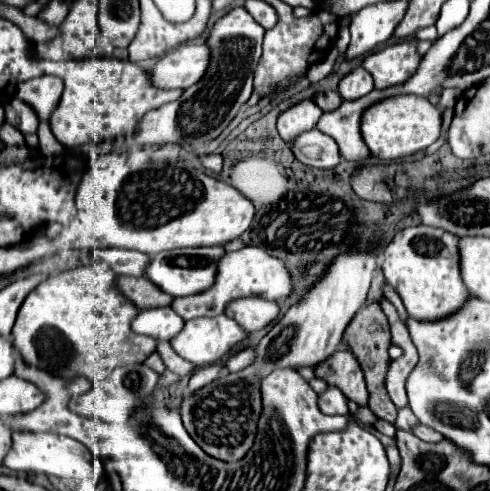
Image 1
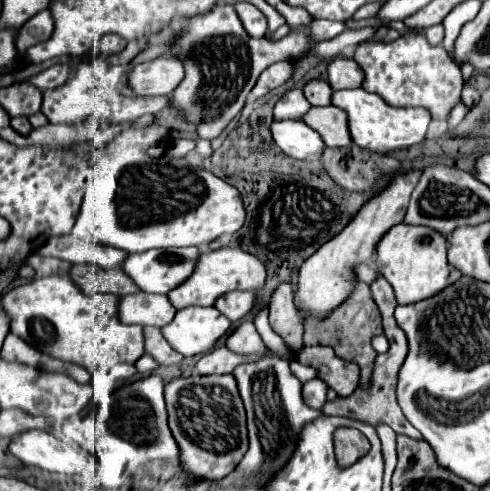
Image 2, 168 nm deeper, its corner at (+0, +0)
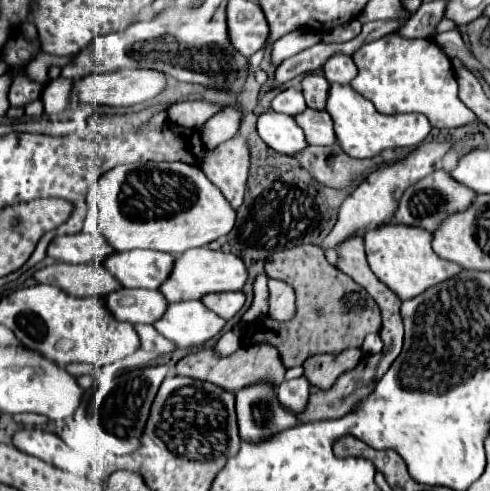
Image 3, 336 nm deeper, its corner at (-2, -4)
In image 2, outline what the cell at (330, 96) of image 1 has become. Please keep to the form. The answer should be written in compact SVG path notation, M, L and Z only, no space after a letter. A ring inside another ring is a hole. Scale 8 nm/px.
M310 80L304 86L304 96L308 98L308 102L312 106L328 106L330 96L332 96L332 88L326 80Z

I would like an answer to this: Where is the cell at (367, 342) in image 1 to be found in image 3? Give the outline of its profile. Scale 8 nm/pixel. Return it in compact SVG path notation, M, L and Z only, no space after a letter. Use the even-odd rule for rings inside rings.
M296 246L290 250L274 252L266 260L266 274L288 282L296 292L296 316L290 322L276 322L264 316L246 326L244 346L254 340L268 342L278 348L280 360L286 368L302 366L306 358L314 354L338 354L346 348L362 348L366 334L380 332L380 310L374 298L358 286L350 276L334 268L322 248L318 246Z

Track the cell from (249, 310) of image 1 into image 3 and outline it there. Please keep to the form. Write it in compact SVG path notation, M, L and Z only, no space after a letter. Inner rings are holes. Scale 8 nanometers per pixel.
M220 292L220 294L208 294L202 298L202 302L212 310L216 312L218 316L222 316L224 320L230 320L234 318L244 302L246 302L246 294L244 292Z

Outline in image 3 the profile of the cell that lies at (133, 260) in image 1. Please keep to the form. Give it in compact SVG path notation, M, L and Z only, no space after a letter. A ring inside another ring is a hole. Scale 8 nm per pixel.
M84 232L58 236L48 246L48 256L66 264L102 264L110 254L114 254L114 250L102 236L90 236Z

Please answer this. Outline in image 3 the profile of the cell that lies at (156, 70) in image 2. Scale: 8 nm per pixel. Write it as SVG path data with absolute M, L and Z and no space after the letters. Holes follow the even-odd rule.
M118 70L118 72L108 72L108 74L90 74L82 80L78 80L76 86L76 96L80 102L86 104L104 104L104 106L134 106L146 100L156 98L164 88L166 88L168 76L158 70Z

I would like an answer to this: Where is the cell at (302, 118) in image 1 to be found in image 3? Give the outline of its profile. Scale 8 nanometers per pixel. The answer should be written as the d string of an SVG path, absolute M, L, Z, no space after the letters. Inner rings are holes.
M286 88L272 100L272 110L288 116L296 116L306 110L306 102L300 88Z

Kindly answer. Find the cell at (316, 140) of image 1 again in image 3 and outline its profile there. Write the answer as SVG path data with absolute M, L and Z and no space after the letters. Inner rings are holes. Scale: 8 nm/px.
M264 112L258 118L258 134L260 138L280 154L298 154L302 148L306 148L306 138L302 128L298 128L296 120L286 114L278 112Z

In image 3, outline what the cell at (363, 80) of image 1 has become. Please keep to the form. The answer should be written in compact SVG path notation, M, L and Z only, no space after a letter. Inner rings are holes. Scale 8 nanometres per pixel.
M332 56L322 70L330 84L350 84L358 76L356 64L350 56Z

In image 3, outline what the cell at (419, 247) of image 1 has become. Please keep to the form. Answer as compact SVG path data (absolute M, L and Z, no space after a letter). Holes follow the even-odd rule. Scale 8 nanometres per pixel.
M388 222L380 228L368 230L364 234L364 246L366 246L366 256L372 272L390 290L394 290L400 300L410 300L422 294L426 288L432 288L434 284L440 284L442 280L448 280L450 276L456 276L458 272L462 272L458 264L442 260L432 250L432 234L426 232L424 228Z

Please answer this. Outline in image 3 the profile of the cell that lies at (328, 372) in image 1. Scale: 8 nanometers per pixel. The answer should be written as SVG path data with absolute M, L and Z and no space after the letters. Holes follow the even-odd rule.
M348 348L338 356L332 354L316 354L310 356L304 362L304 376L310 380L312 386L318 386L320 390L330 390L334 386L334 380L342 376L342 372L354 370L358 366L362 352L358 348Z

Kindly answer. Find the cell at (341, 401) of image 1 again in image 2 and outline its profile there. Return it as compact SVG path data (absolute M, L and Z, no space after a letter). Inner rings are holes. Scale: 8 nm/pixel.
M312 378L302 384L302 398L310 408L318 410L318 408L322 408L322 404L326 400L326 390L328 390L328 386L320 378Z

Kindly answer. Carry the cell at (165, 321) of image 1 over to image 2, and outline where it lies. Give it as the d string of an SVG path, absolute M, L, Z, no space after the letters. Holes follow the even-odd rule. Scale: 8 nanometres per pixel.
M136 292L120 298L118 314L120 314L120 322L124 324L162 328L172 320L176 308L172 308L172 304L164 294Z

